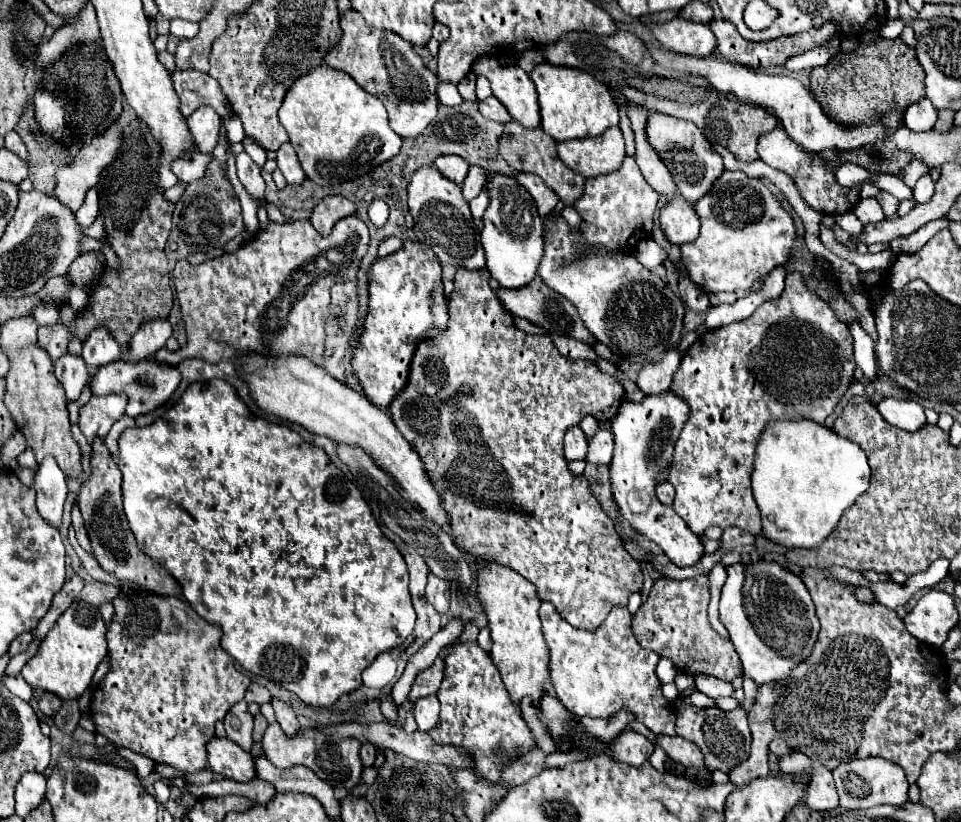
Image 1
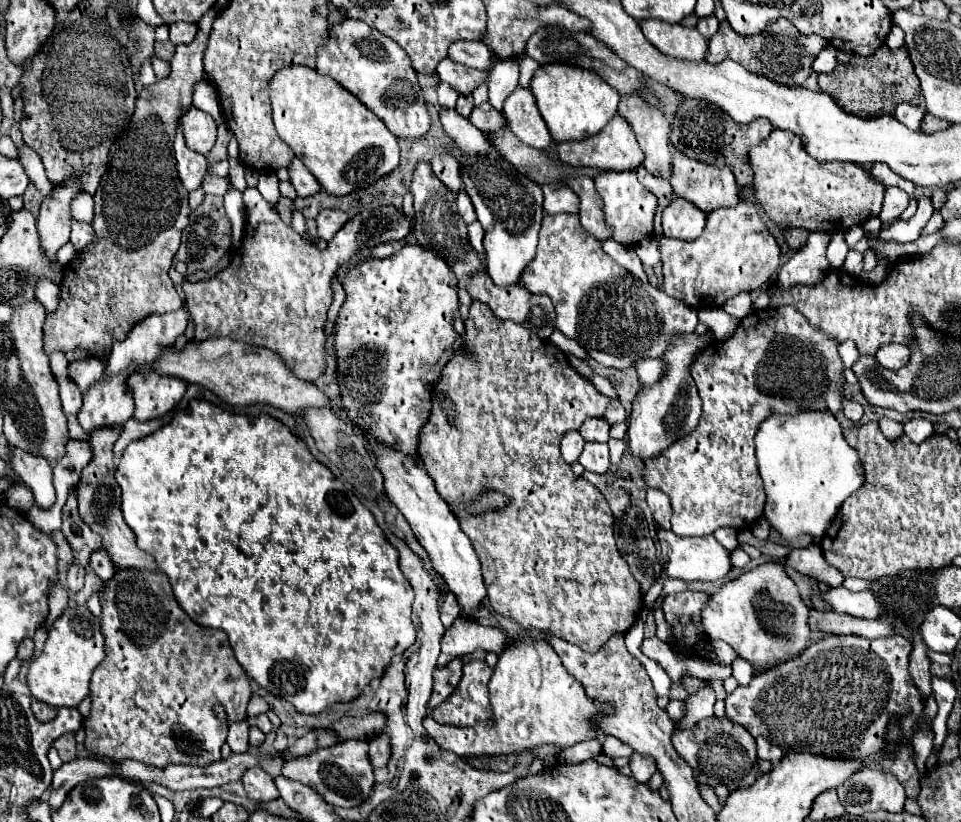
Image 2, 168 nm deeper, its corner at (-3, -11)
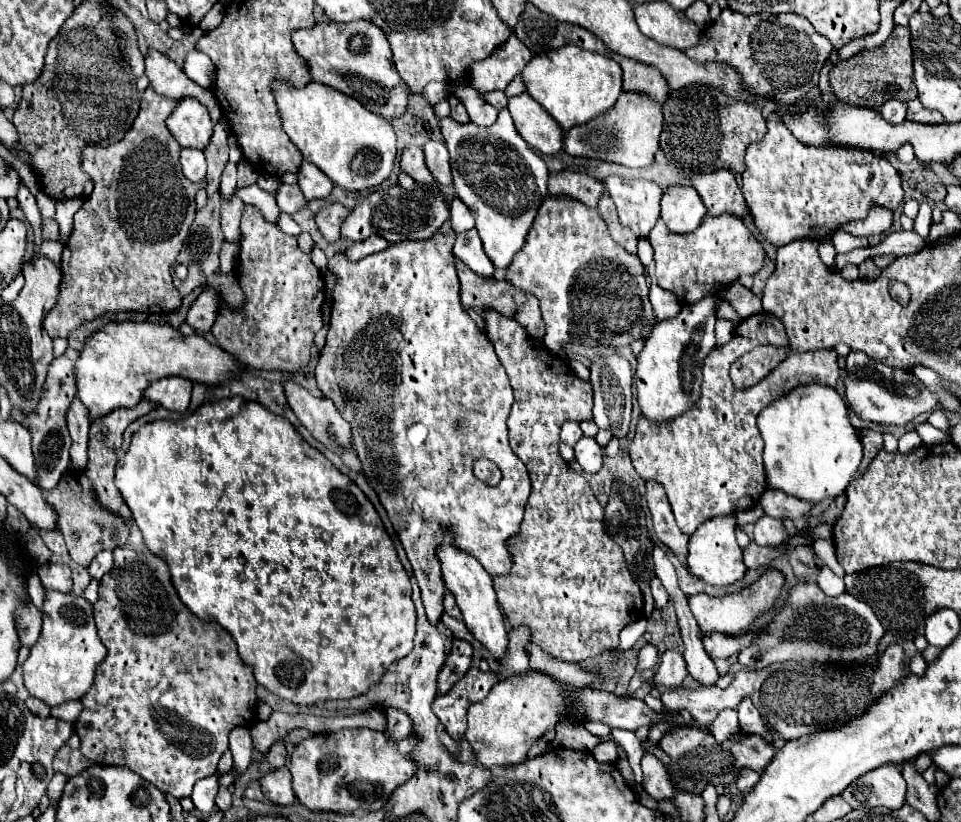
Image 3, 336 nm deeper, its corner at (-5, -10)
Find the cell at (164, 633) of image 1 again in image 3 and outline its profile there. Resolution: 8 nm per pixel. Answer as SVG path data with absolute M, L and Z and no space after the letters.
M134 544L118 546L112 554L114 554L114 568L106 576L102 576L100 588L98 588L98 602L94 604L94 620L96 620L98 636L100 636L102 644L108 648L108 654L96 668L92 688L80 700L84 704L84 708L82 708L82 712L80 712L80 716L74 724L74 732L80 736L80 752L90 762L126 766L132 772L140 774L144 780L158 786L162 792L174 796L174 798L184 798L184 796L192 794L192 786L194 786L196 780L212 776L216 772L216 764L218 764L220 756L228 750L230 730L240 726L240 724L248 724L246 714L252 714L250 722L256 720L256 680L254 680L252 668L248 664L244 664L242 658L238 656L232 636L220 624L202 622L184 606L184 602L176 594L176 588L172 586L168 564L164 560L154 556L146 546L134 546Z

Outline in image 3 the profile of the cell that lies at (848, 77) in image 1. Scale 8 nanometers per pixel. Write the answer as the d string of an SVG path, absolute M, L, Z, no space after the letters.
M894 26L890 38L876 50L862 50L848 60L840 60L830 70L830 84L840 102L860 108L878 108L886 100L908 102L916 98L912 72L912 48L910 48L910 28Z

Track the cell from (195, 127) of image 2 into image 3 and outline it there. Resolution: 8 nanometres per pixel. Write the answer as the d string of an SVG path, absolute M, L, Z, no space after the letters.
M184 98L166 120L168 130L182 148L206 148L212 136L212 120L196 98Z

